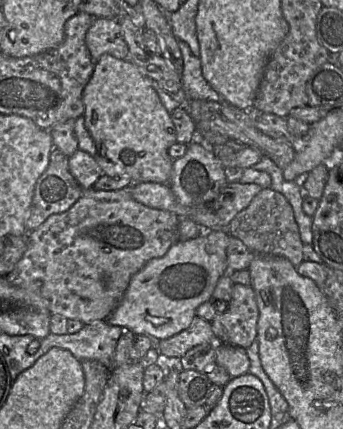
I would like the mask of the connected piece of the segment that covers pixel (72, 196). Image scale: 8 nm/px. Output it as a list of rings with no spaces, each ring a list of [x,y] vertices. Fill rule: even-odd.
[[[54,147],[49,165],[35,185],[27,216],[28,231],[38,228],[50,215],[67,211],[81,197],[83,190],[70,171],[69,157]]]

